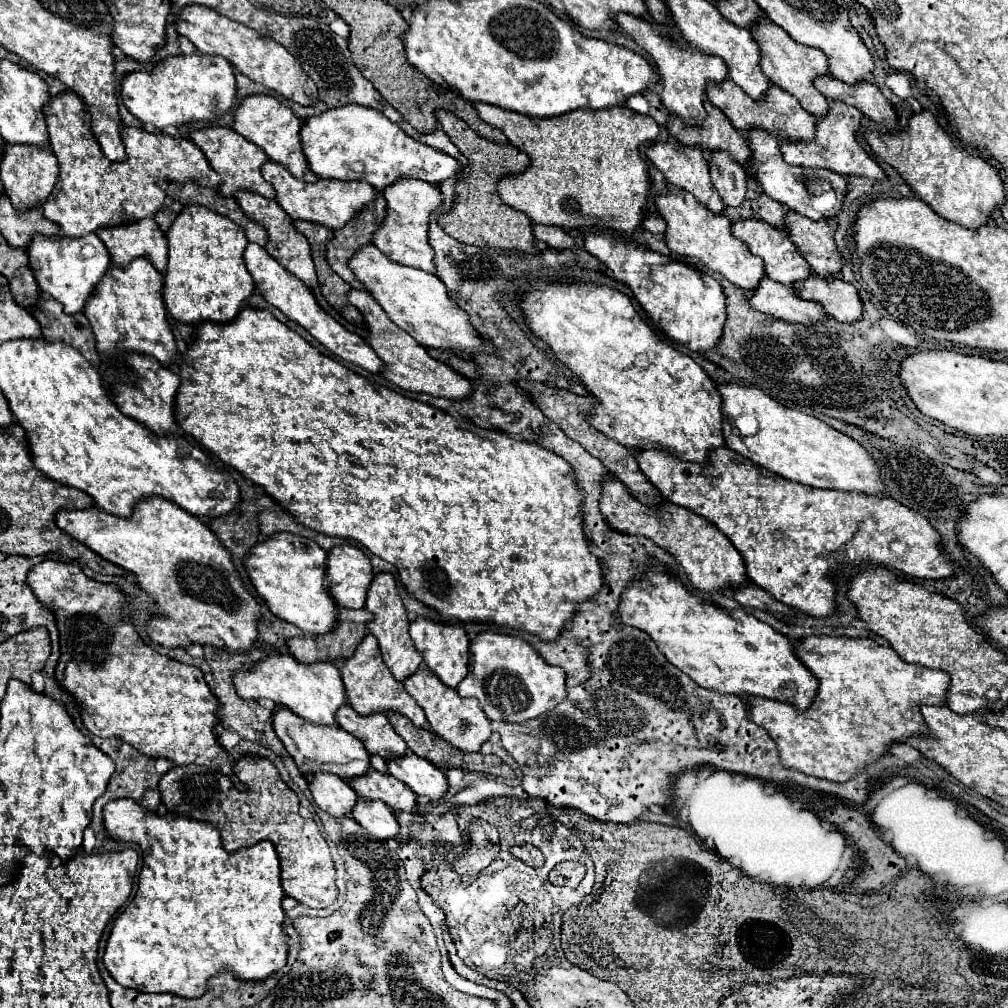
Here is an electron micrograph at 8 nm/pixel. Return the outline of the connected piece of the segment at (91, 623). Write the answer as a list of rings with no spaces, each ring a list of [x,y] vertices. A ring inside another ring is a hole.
[[[44,559],[32,567],[26,581],[38,601],[44,603],[44,607],[56,617],[60,633],[60,661],[56,665],[54,677],[64,691],[76,697],[84,727],[90,733],[98,737],[118,737],[152,759],[164,757],[174,765],[196,763],[232,777],[232,759],[218,745],[218,739],[212,731],[218,723],[218,701],[206,685],[204,673],[198,667],[178,663],[150,649],[130,625],[124,609],[124,595],[116,585],[88,579],[78,565],[54,559]]]

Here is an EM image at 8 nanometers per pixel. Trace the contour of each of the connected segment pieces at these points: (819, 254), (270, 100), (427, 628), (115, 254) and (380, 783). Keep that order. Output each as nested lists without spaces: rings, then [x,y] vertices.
[[[788,211],[784,225],[800,255],[820,277],[834,277],[842,269],[842,257],[834,243],[832,219],[812,221],[796,211]]]
[[[260,93],[244,97],[244,101],[234,111],[232,129],[236,133],[244,135],[248,141],[252,141],[258,147],[262,147],[264,153],[268,155],[268,159],[284,165],[296,179],[302,179],[302,181],[308,181],[308,183],[318,181],[318,177],[308,169],[306,157],[302,153],[300,119],[292,113],[290,107],[286,107],[284,103],[280,103],[276,97],[272,97],[272,95],[260,95]]]
[[[416,617],[414,621],[410,621],[410,637],[416,645],[416,649],[420,651],[424,663],[430,667],[430,671],[448,687],[456,687],[468,673],[468,663],[470,663],[470,655],[468,655],[468,645],[470,639],[466,635],[466,631],[462,627],[456,625],[444,625],[438,621],[432,621],[428,617]]]
[[[152,217],[120,227],[104,227],[96,235],[108,247],[114,265],[128,265],[136,257],[146,257],[160,273],[166,271],[166,237]]]
[[[380,771],[368,773],[368,777],[356,777],[356,781],[346,781],[362,799],[384,801],[394,811],[416,813],[416,795],[400,779],[392,775],[382,775]]]

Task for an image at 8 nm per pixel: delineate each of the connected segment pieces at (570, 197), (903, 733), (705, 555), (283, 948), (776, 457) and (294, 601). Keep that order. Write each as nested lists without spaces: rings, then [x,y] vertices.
[[[474,103],[474,107],[482,121],[500,129],[514,147],[530,157],[526,171],[518,175],[504,175],[498,181],[498,195],[504,203],[526,213],[532,223],[542,225],[574,229],[582,225],[600,225],[606,229],[622,231],[626,235],[632,235],[640,227],[646,211],[650,179],[638,147],[646,141],[656,141],[658,137],[658,125],[652,117],[640,115],[620,105],[620,109],[600,109],[596,113],[578,109],[576,113],[564,113],[566,117],[556,117],[556,121],[532,121],[532,117],[520,117],[520,113],[508,113],[508,109],[496,109],[494,105]]]
[[[810,635],[798,643],[800,645],[794,645],[796,657],[818,679],[818,695],[814,697],[812,705],[804,711],[798,711],[794,705],[782,701],[746,697],[748,719],[764,727],[774,739],[784,767],[798,769],[812,777],[844,783],[852,779],[858,769],[864,769],[880,755],[884,755],[890,743],[906,741],[914,733],[928,733],[928,727],[920,715],[920,705],[946,705],[946,689],[950,685],[948,673],[906,663],[894,653],[892,647],[878,645],[874,639]]]
[[[610,475],[602,477],[600,513],[616,531],[648,537],[664,551],[674,555],[676,561],[684,567],[690,583],[700,591],[714,593],[722,591],[724,587],[736,587],[748,579],[744,559],[730,543],[730,539],[720,529],[716,529],[716,525],[712,525],[708,519],[700,517],[698,513],[686,507],[678,507],[668,499],[662,499],[662,503],[656,507],[642,505],[614,475]]]
[[[114,799],[104,805],[104,829],[108,837],[138,843],[144,853],[144,867],[138,893],[114,921],[104,965],[124,987],[144,993],[172,993],[178,997],[200,997],[206,981],[222,969],[232,969],[244,981],[262,981],[286,965],[288,937],[282,929],[282,885],[280,861],[270,841],[228,853],[222,847],[220,831],[186,815],[158,815],[142,809],[132,799]]]
[[[724,383],[716,387],[722,397],[724,443],[732,451],[780,477],[808,487],[886,495],[874,459],[854,439],[838,433],[816,417],[776,403],[770,395],[756,387],[738,383]]]
[[[274,533],[250,549],[244,557],[244,567],[256,593],[278,619],[296,625],[308,635],[324,635],[336,627],[338,605],[324,589],[326,551],[312,539],[292,533]]]

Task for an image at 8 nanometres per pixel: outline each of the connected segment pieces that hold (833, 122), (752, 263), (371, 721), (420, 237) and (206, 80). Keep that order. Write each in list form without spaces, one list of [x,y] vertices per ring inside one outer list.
[[[830,101],[830,109],[824,117],[820,117],[820,123],[816,123],[816,133],[812,141],[780,141],[782,157],[788,165],[800,165],[800,167],[824,167],[830,171],[836,171],[840,175],[862,175],[870,179],[884,179],[884,171],[880,165],[860,147],[856,141],[856,129],[860,125],[862,113],[856,107],[846,105],[844,101]]]
[[[682,189],[656,195],[656,209],[666,221],[664,239],[672,253],[684,257],[698,257],[706,267],[720,273],[746,293],[752,293],[758,287],[760,279],[764,277],[764,263],[760,261],[760,257],[750,253],[744,241],[730,235],[730,221],[726,219],[726,215],[712,215],[712,211],[700,205],[692,193]]]
[[[342,705],[336,713],[336,721],[342,729],[358,737],[368,753],[378,753],[382,759],[404,755],[406,743],[394,731],[384,713],[360,715],[350,709],[350,705]]]
[[[404,177],[404,181],[396,181],[396,185],[388,185],[388,189],[384,189],[384,197],[388,203],[386,221],[372,235],[372,243],[380,251],[388,253],[392,261],[434,273],[434,251],[428,245],[428,217],[442,201],[438,187],[428,185],[426,181],[408,181],[408,177]]]
[[[194,51],[190,55],[172,55],[156,63],[150,71],[140,69],[132,71],[122,79],[122,101],[126,109],[140,119],[144,125],[154,125],[156,129],[168,127],[168,125],[182,125],[190,121],[214,121],[216,117],[224,115],[236,99],[236,79],[232,73],[232,65],[220,57],[220,55],[208,55]]]

